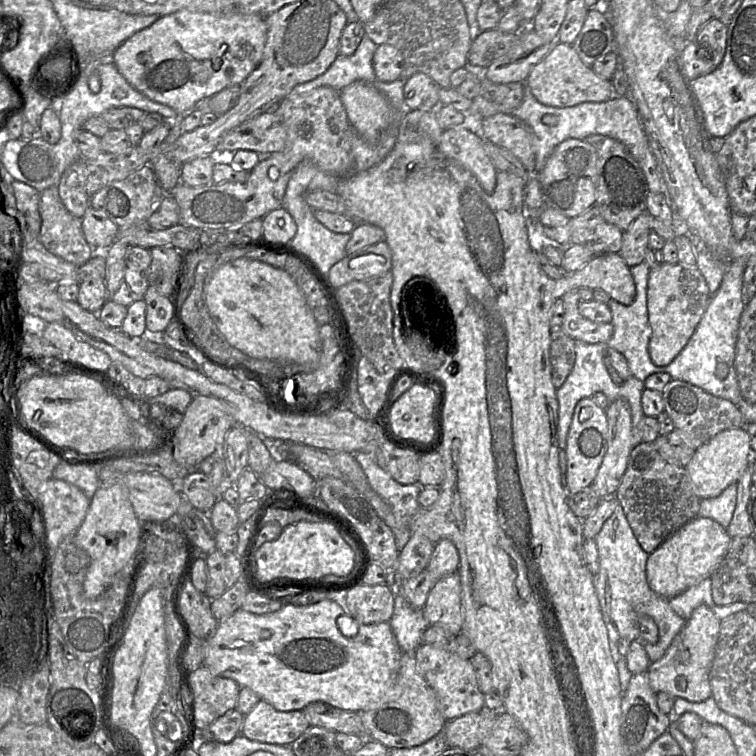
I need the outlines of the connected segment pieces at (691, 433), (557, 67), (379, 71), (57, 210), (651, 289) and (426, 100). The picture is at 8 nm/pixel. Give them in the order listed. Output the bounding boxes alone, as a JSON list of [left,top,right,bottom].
[[661,380,745,449],[525,44,614,107],[372,46,404,83],[39,185,94,265],[646,262,711,366],[403,73,439,111]]

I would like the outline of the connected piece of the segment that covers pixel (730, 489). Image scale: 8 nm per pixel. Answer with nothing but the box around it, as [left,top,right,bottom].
[697,484,737,529]

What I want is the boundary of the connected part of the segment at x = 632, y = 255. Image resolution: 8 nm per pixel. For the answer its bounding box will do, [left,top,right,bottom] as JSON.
[618,214,650,268]

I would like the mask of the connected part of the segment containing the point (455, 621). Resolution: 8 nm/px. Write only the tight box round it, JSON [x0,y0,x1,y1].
[422,571,463,635]

